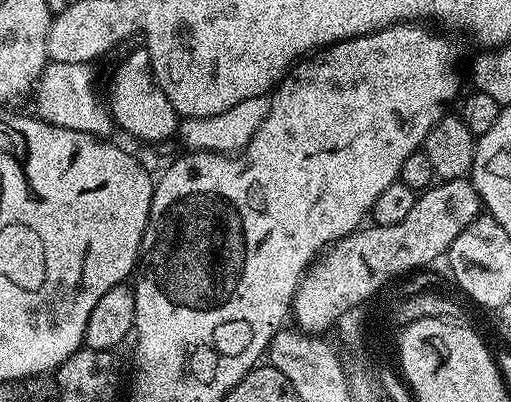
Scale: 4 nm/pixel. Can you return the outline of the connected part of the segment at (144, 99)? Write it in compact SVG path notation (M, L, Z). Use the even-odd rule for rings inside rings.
M145 48L129 53L113 74L111 94L107 97L112 121L129 135L145 142L161 142L171 137L179 128L179 115L156 82L151 59Z

